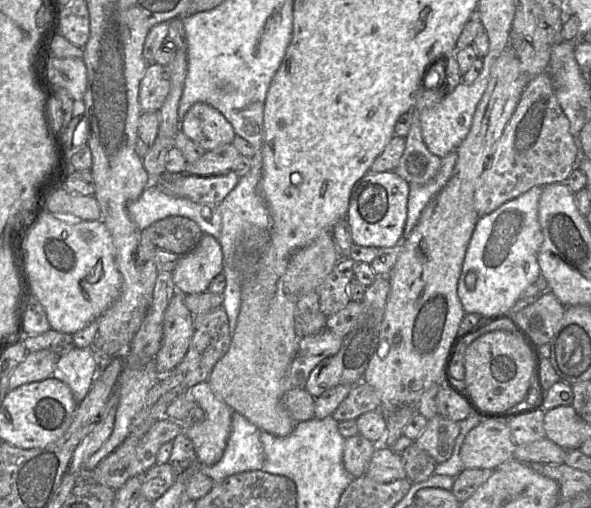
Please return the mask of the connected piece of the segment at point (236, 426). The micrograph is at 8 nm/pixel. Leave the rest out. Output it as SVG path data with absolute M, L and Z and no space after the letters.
M233 411L231 431L221 459L210 466L201 463L196 468L208 476L213 483L252 470L261 470L264 451L260 441L260 429L240 413Z

